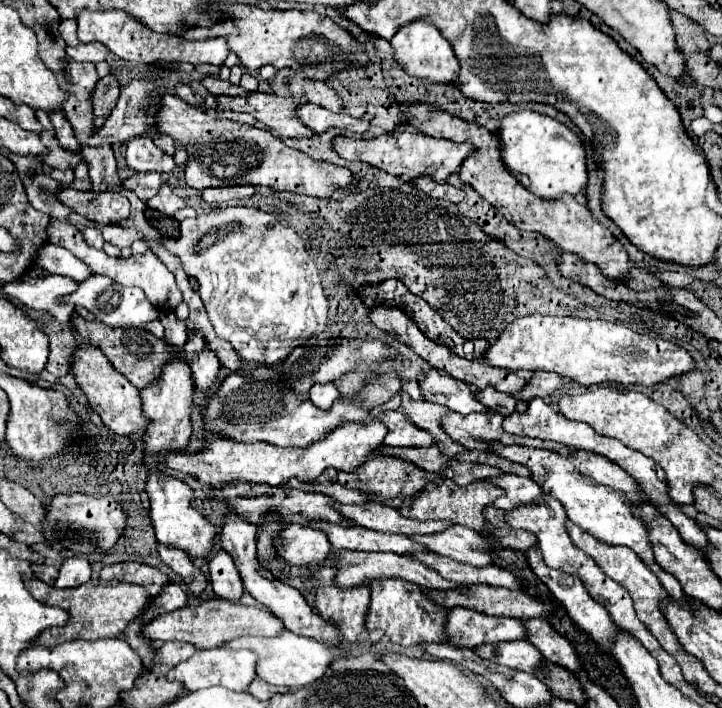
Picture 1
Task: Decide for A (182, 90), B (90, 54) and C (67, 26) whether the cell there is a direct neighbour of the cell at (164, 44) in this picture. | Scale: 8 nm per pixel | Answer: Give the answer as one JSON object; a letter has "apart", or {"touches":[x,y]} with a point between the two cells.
{"A":"apart","B":{"touches":[98,42]},"C":{"touches":[76,32]}}

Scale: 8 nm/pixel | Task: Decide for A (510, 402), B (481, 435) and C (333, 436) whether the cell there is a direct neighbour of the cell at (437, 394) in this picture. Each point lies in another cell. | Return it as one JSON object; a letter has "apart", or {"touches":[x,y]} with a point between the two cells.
{"A":{"touches":[480,401]},"B":{"touches":[472,413]},"C":"apart"}

